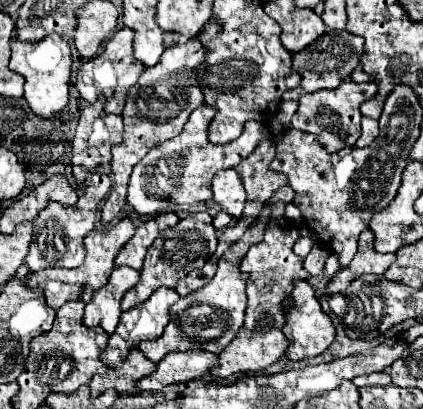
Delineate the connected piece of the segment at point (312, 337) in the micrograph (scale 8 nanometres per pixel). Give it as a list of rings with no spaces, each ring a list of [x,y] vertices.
[[[305,280],[295,282],[291,298],[287,298],[287,302],[285,302],[285,318],[287,318],[287,322],[283,326],[283,334],[289,340],[285,356],[293,362],[311,358],[311,356],[319,356],[335,340],[335,326],[329,320],[329,316],[321,310],[321,304],[319,304],[317,296],[313,294],[313,286]]]

